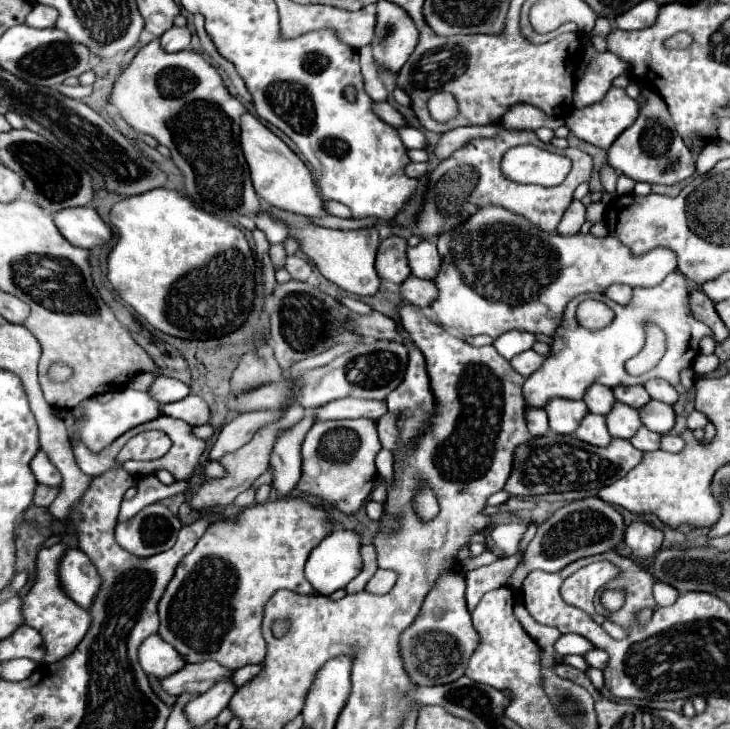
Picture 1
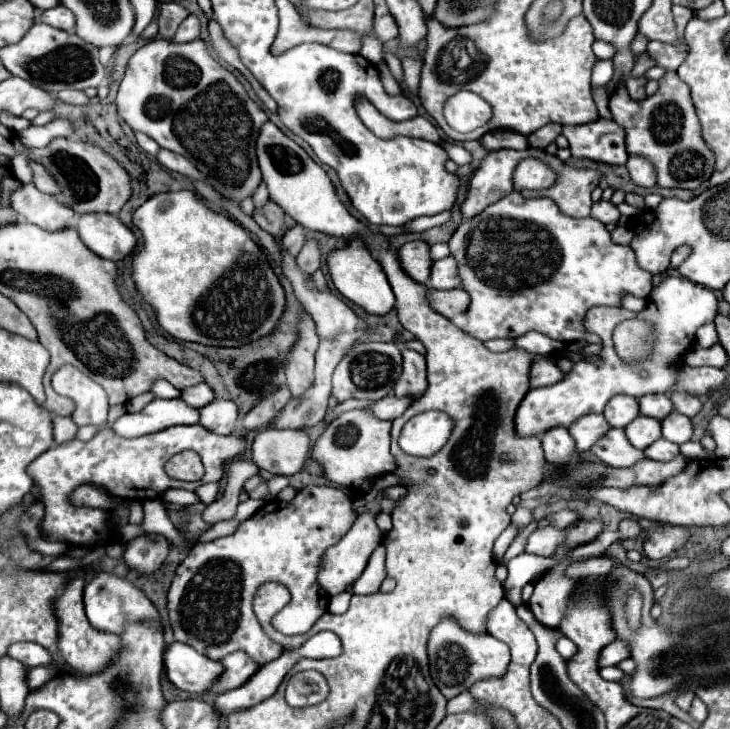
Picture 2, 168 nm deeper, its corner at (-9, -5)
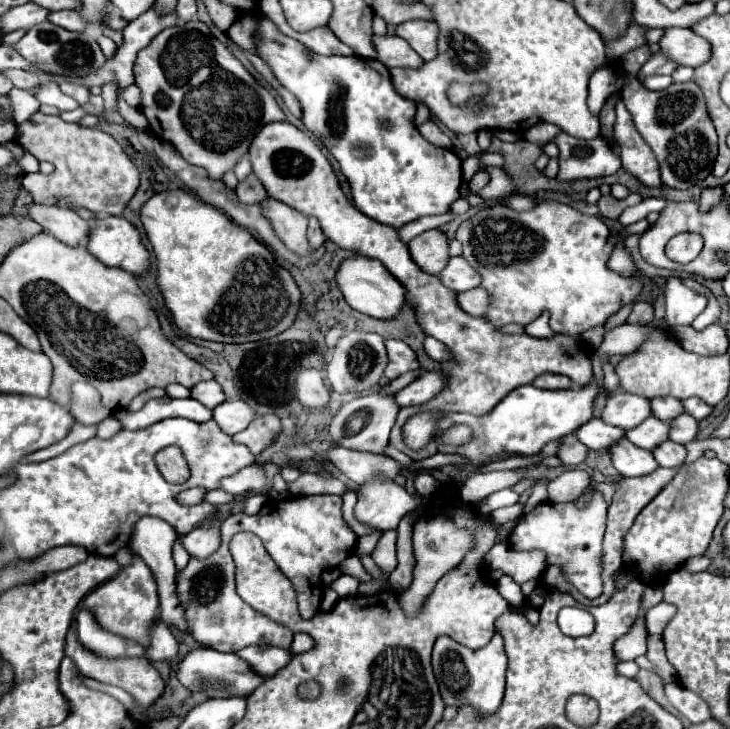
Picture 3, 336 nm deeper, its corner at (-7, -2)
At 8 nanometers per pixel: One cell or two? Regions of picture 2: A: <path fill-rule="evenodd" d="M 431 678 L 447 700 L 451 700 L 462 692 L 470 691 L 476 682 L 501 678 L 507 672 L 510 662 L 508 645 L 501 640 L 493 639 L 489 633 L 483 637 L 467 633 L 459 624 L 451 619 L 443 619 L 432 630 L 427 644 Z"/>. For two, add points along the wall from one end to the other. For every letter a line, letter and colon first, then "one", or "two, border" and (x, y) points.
A: one

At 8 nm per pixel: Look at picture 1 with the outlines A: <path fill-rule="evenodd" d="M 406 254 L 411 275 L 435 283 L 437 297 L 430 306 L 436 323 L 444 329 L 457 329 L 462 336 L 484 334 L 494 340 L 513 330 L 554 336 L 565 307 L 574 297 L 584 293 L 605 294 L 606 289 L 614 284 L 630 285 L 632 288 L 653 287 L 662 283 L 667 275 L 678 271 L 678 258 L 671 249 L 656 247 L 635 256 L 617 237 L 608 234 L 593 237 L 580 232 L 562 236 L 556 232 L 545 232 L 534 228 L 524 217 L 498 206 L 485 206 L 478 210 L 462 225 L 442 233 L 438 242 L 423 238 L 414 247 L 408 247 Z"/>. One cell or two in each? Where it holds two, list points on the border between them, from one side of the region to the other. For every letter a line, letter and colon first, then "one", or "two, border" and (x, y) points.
A: two, border (436, 242), (440, 265), (435, 276), (431, 279)

